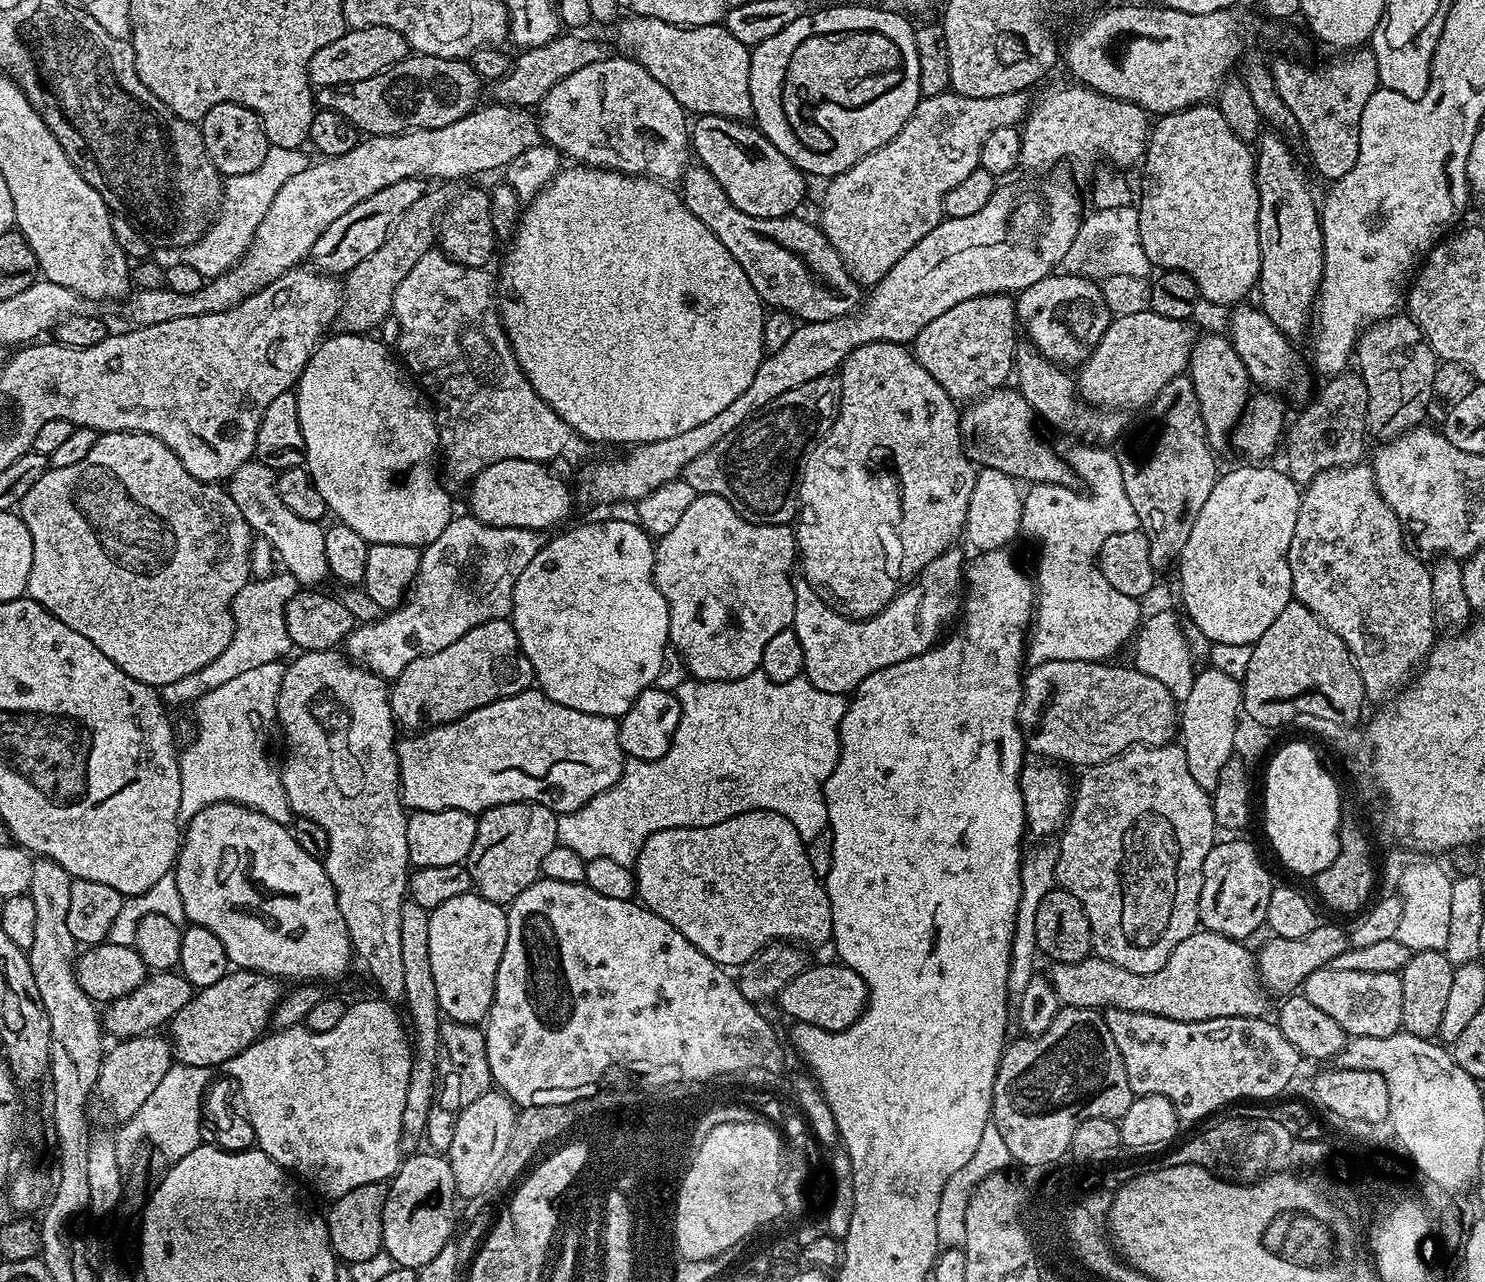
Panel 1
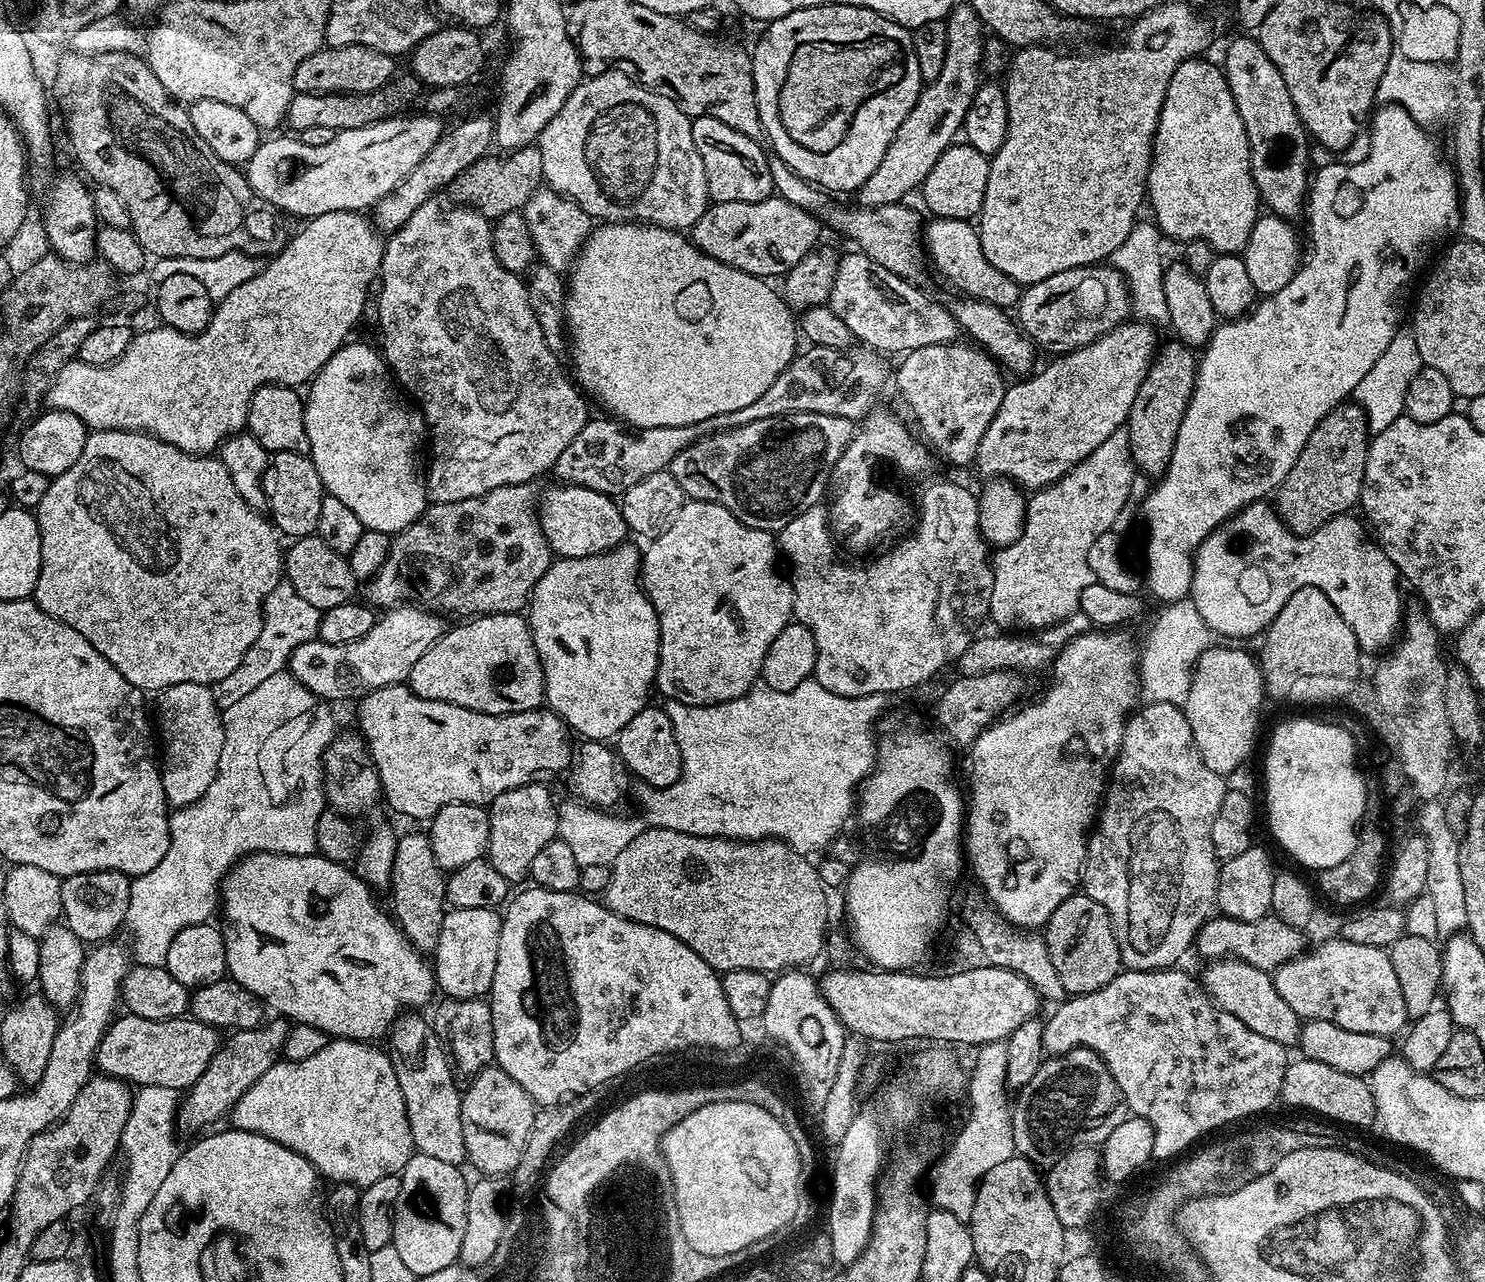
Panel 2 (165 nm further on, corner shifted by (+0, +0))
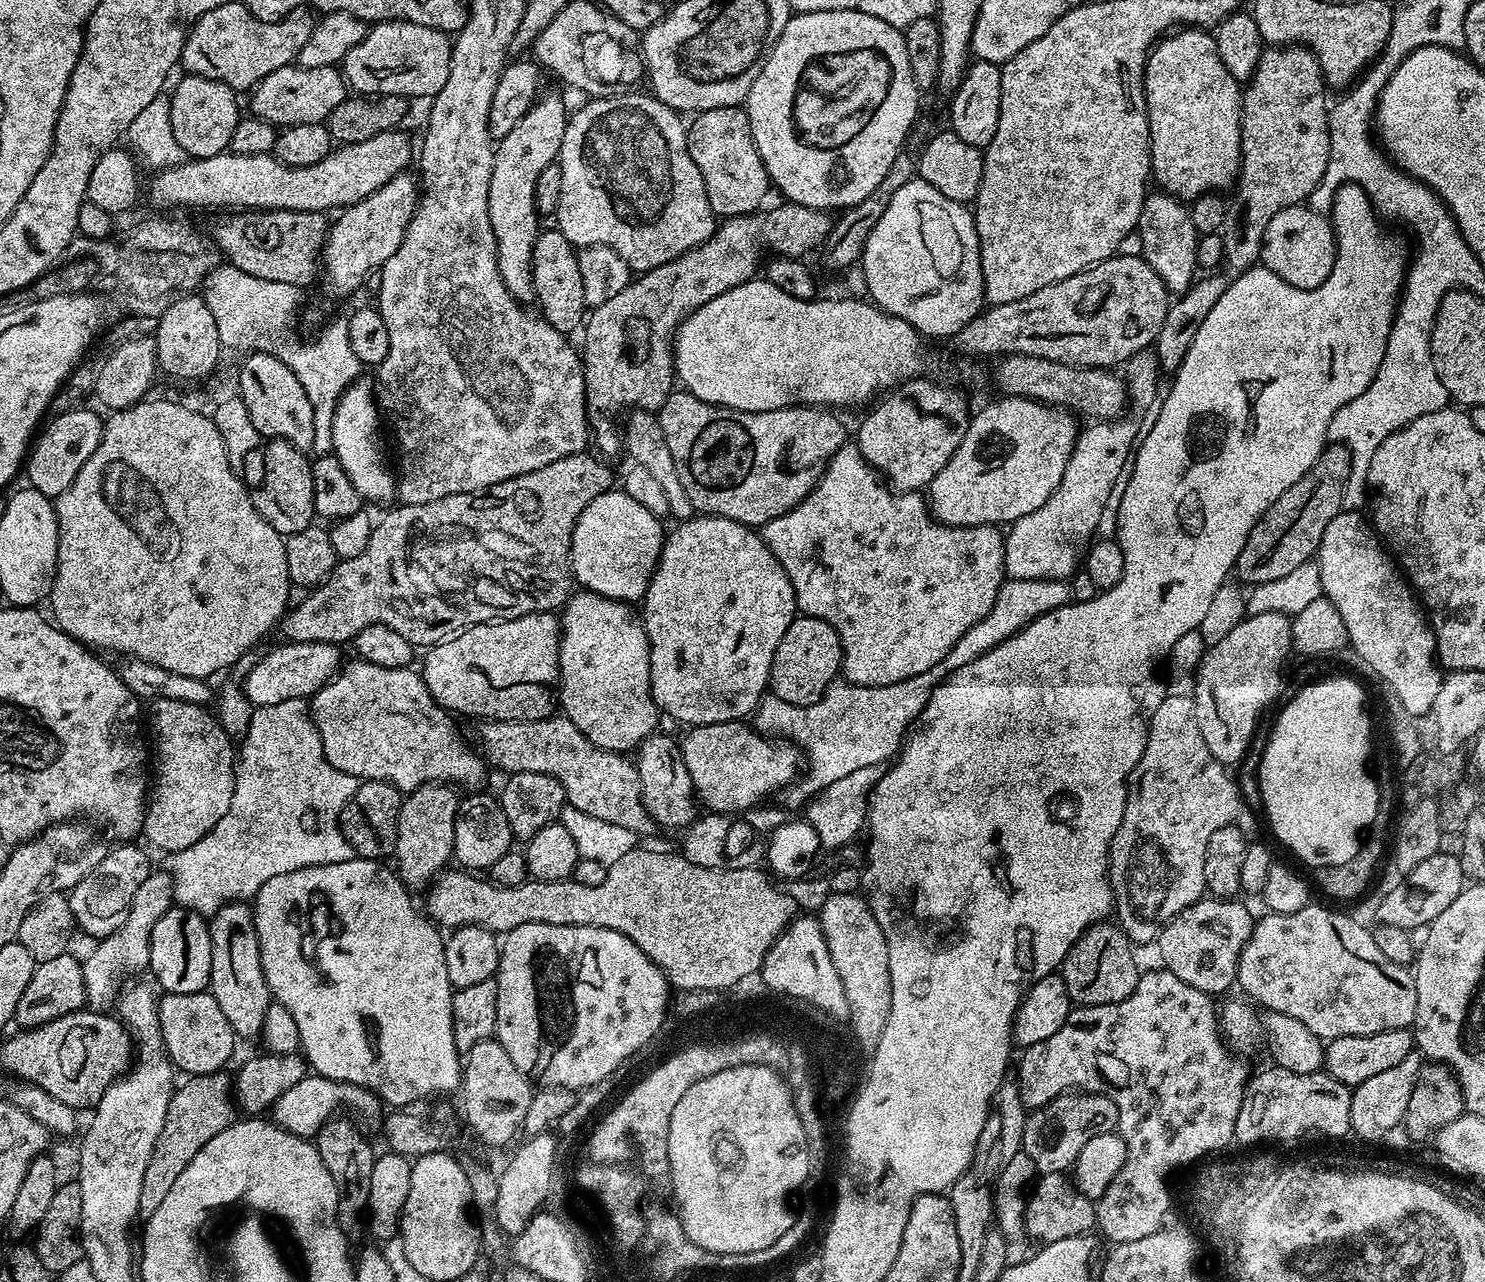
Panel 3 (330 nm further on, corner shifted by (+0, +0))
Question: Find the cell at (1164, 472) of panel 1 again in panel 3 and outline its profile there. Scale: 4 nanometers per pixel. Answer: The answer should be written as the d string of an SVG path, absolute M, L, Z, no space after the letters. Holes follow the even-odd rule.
M1268 46L1260 55L1258 66L1252 79L1242 88L1240 102L1240 175L1237 176L1234 191L1230 196L1228 213L1224 219L1224 262L1219 270L1204 274L1193 283L1187 292L1173 299L1168 306L1166 322L1156 335L1155 349L1160 359L1161 369L1175 370L1186 358L1202 318L1210 314L1214 302L1228 289L1231 281L1249 271L1260 258L1264 231L1270 226L1270 218L1278 210L1286 210L1295 204L1304 204L1308 195L1324 183L1326 166L1330 162L1330 134L1328 133L1328 109L1330 100L1324 97L1326 85L1316 55L1307 46Z

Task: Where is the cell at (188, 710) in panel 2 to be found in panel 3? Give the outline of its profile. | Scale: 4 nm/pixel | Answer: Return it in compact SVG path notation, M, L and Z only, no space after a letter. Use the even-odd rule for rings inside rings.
M158 698L151 701L146 708L146 724L152 727L150 744L156 747L156 772L154 768L154 787L150 792L144 810L143 839L148 839L164 854L181 852L186 846L194 846L222 819L222 814L230 810L230 798L234 798L236 781L236 758L234 740L222 730L220 721L207 707L178 702L174 698Z

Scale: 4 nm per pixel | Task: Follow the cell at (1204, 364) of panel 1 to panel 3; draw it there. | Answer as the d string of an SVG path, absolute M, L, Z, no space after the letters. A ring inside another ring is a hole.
M1163 190L1145 196L1138 231L1142 238L1141 257L1162 278L1169 293L1183 294L1192 287L1198 276L1196 241L1198 233L1190 222L1189 205L1183 200L1169 196Z

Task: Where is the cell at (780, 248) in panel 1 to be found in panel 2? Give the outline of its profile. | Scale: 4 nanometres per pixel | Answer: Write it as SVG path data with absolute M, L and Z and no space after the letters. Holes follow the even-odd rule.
M852 250L848 257L839 261L836 282L826 304L842 322L846 322L846 326L850 326L853 337L873 352L903 354L921 346L957 343L962 336L960 324L947 306L931 300L920 286L898 278L898 274L890 274L886 266L878 266L878 262L863 252Z

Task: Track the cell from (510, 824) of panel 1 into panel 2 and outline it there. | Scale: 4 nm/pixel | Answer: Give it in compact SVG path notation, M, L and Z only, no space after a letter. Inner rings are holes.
M547 783L527 784L507 788L494 798L488 808L490 818L490 842L486 858L509 882L525 879L535 856L546 842L558 836L558 804L552 801L552 792Z

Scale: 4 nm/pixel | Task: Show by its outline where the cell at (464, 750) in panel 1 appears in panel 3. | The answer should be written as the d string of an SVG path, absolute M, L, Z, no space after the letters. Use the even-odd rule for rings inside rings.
M359 658L353 661L353 664L345 663L337 675L310 697L310 715L322 738L326 762L330 762L334 770L342 770L342 774L364 780L381 780L392 784L404 794L413 792L423 784L468 788L464 790L476 790L483 785L480 784L486 769L483 755L464 741L463 734L452 721L455 719L448 709L432 699L423 675L417 669L415 672L415 667L387 668L374 666Z

